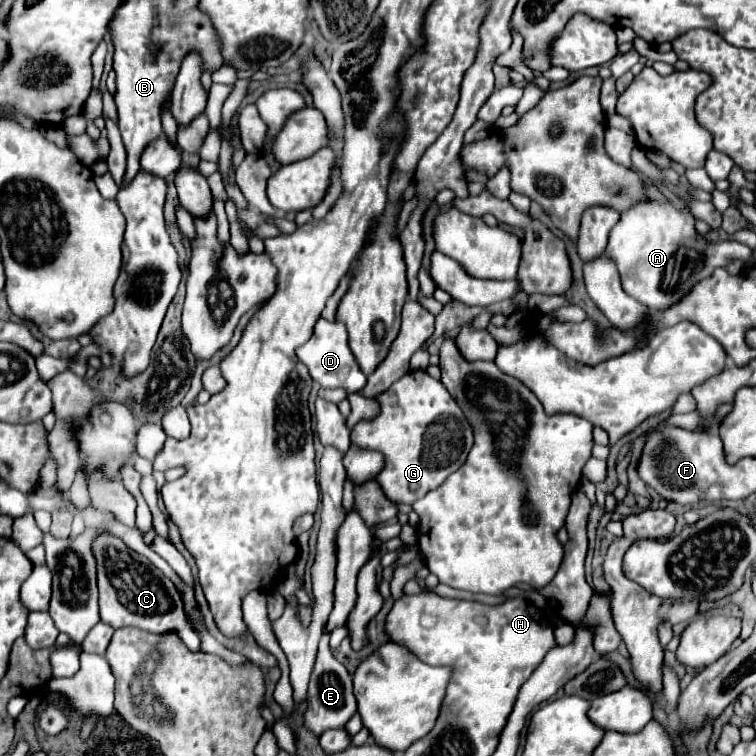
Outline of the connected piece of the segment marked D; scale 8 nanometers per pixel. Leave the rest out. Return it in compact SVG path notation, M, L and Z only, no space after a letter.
M321 318L315 324L313 336L297 348L297 358L309 368L311 378L323 388L343 388L347 392L357 392L365 384L365 376L353 362L353 354L347 344L347 330L339 322L327 322Z

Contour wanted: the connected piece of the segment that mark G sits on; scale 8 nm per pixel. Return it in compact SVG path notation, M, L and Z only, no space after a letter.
M425 370L407 372L399 382L377 394L375 400L379 402L379 414L355 424L351 430L351 444L361 450L381 452L385 466L375 476L375 482L381 484L391 502L413 504L463 466L473 446L471 426L443 382L431 378Z

